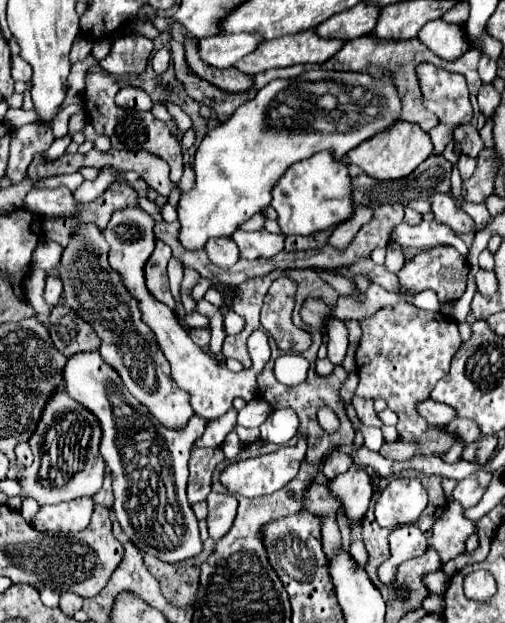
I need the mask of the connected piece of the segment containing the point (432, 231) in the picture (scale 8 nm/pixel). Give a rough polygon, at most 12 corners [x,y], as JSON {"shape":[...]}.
{"shape":[[397,224],[389,240],[401,248],[427,250],[454,246],[462,256],[467,246],[443,224]]}

